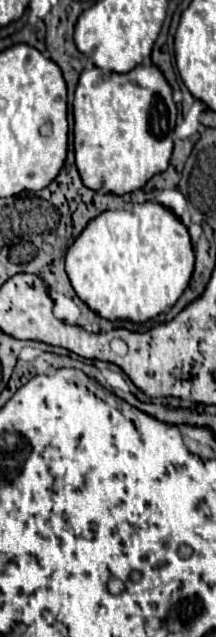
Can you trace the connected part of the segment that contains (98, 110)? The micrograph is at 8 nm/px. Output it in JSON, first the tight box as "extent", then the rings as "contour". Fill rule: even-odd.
{"extent":[73,65,176,193],"contour":[[[136,65],[128,73],[102,71],[90,67],[80,73],[73,101],[75,165],[86,187],[98,193],[130,193],[168,167],[174,147],[174,125],[176,125],[176,103],[172,99],[172,87],[166,75],[154,65]]]}

